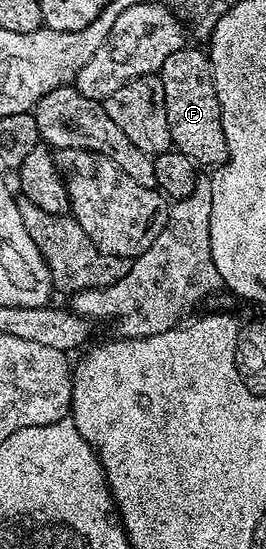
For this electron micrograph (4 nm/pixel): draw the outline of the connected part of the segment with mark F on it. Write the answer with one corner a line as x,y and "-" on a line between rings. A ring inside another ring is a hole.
182,48
171,52
167,60
163,60
159,77
163,84
163,100
167,108
167,124
171,124
171,140
173,146
182,154
191,159
198,168
216,168
229,159
227,136
223,132
223,120
219,108
219,96
215,92
213,83
213,65
209,62
208,53
204,49
189,50

